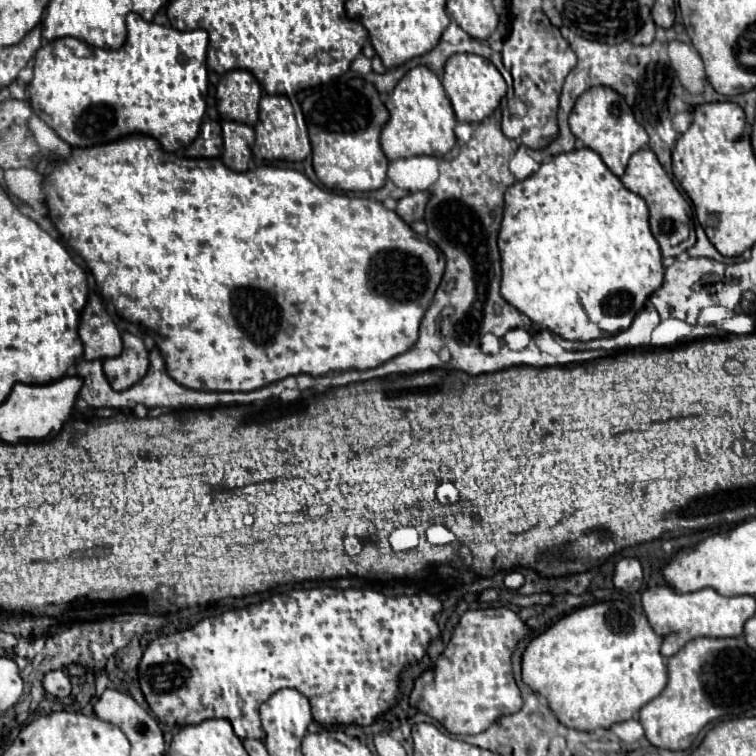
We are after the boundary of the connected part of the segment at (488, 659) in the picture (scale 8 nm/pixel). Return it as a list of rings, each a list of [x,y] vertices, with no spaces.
[[[497,607],[465,611],[453,629],[449,645],[439,655],[436,664],[415,679],[409,695],[409,705],[417,711],[437,719],[453,735],[473,735],[485,731],[497,717],[509,715],[521,709],[523,699],[513,679],[511,653],[521,637],[527,635],[527,625],[509,608]]]

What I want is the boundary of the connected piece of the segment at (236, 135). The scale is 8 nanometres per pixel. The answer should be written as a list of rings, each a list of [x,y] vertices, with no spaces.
[[[225,121],[223,123],[223,153],[221,160],[233,171],[247,171],[252,158],[255,131],[249,125]]]

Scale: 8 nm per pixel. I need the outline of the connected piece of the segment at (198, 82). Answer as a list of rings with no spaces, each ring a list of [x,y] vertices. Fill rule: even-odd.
[[[129,13],[127,15],[127,39],[123,43],[123,47],[119,49],[99,49],[99,47],[91,47],[85,41],[79,41],[75,37],[59,37],[55,41],[45,43],[37,53],[35,53],[35,65],[33,65],[33,79],[27,85],[29,91],[29,103],[33,113],[43,119],[65,143],[69,143],[71,147],[91,147],[97,143],[109,143],[115,141],[119,137],[131,135],[131,133],[145,133],[155,137],[165,151],[177,151],[181,147],[187,147],[197,135],[199,135],[199,127],[205,115],[205,95],[207,95],[207,87],[209,87],[209,79],[207,79],[207,67],[205,67],[205,55],[207,55],[207,43],[209,43],[209,35],[205,29],[195,29],[195,31],[177,31],[173,27],[165,27],[165,25],[157,25],[157,23],[147,23],[141,15],[137,13]]]

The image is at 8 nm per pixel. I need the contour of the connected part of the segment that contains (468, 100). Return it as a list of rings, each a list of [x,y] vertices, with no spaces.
[[[467,53],[451,55],[447,59],[443,87],[453,103],[457,121],[461,121],[461,123],[481,123],[485,117],[489,117],[497,109],[497,105],[501,103],[501,99],[507,93],[505,79],[497,71],[497,67],[479,55],[467,55]]]

